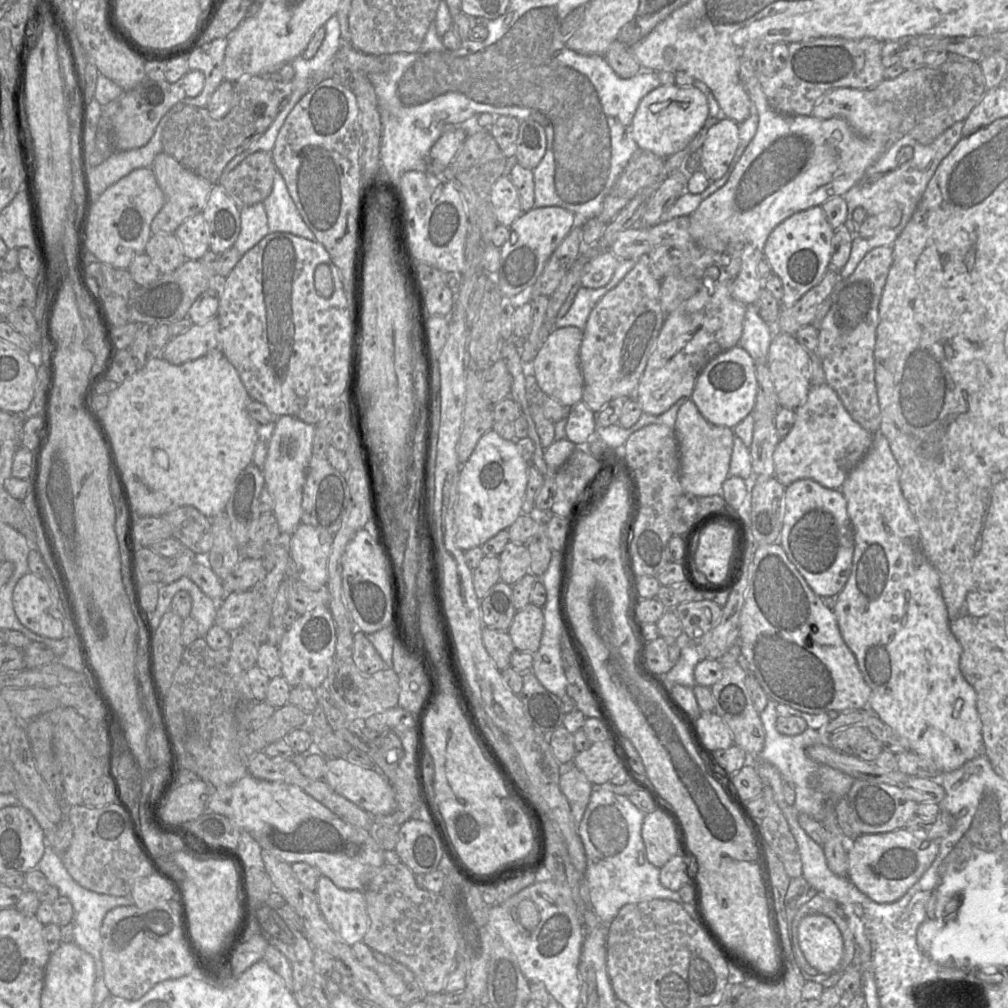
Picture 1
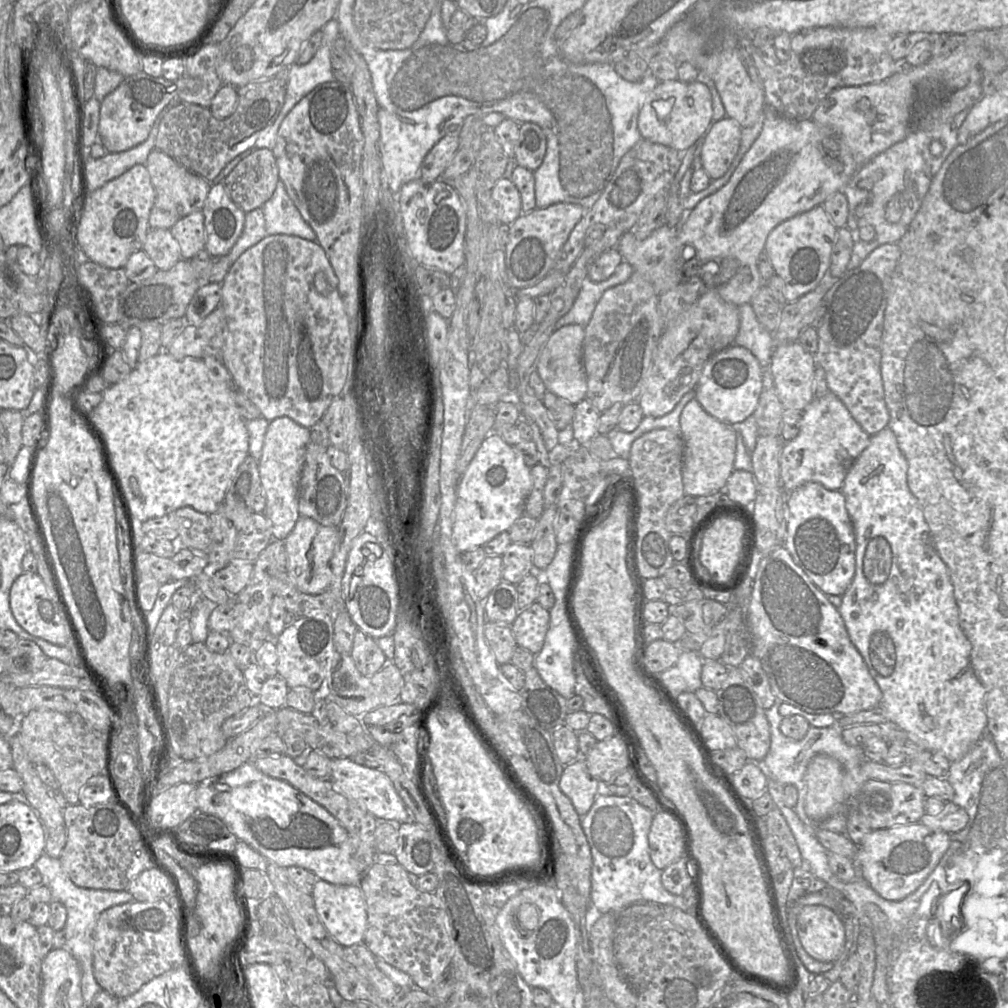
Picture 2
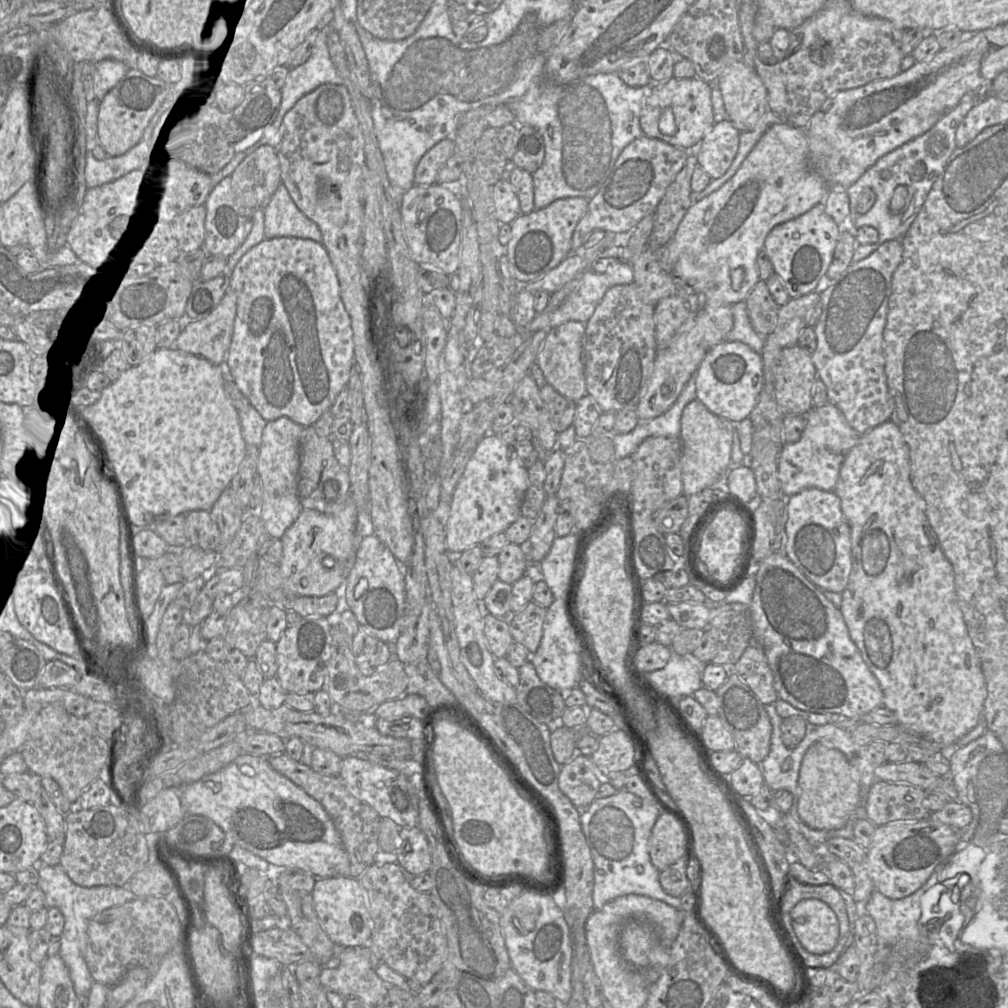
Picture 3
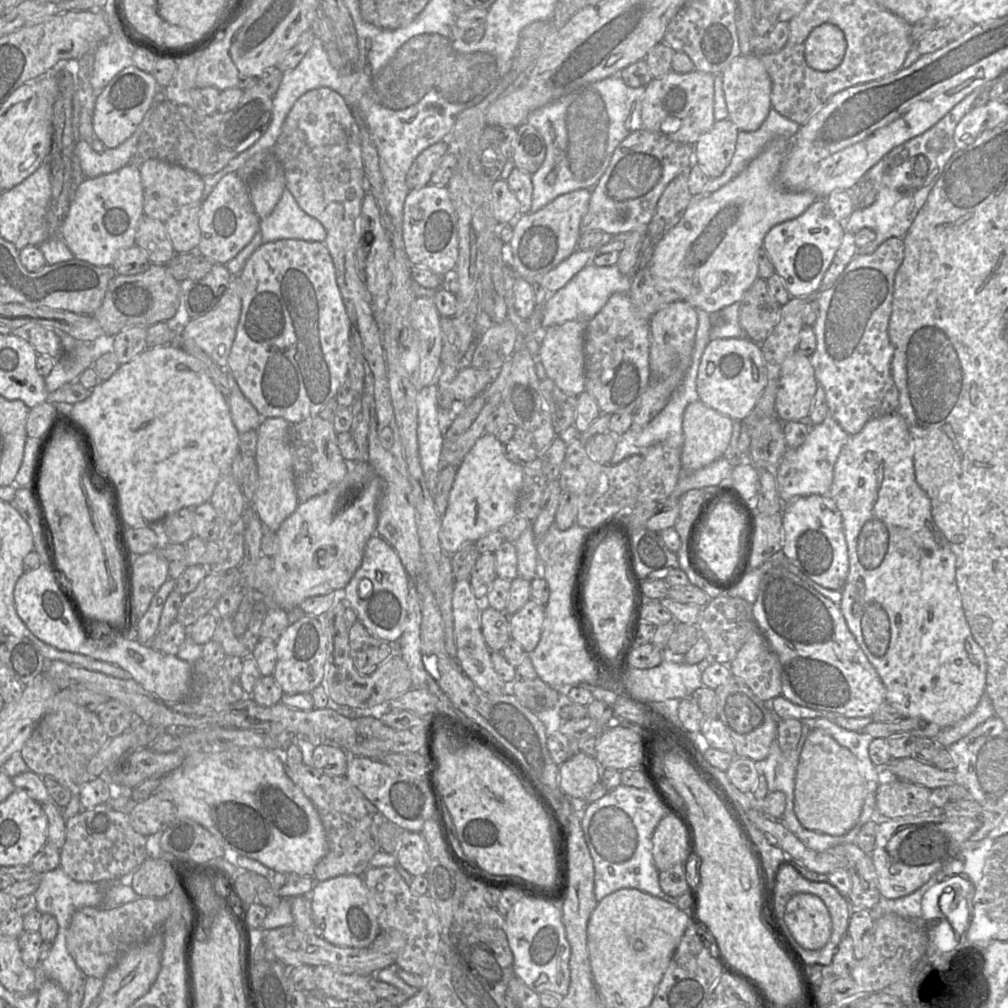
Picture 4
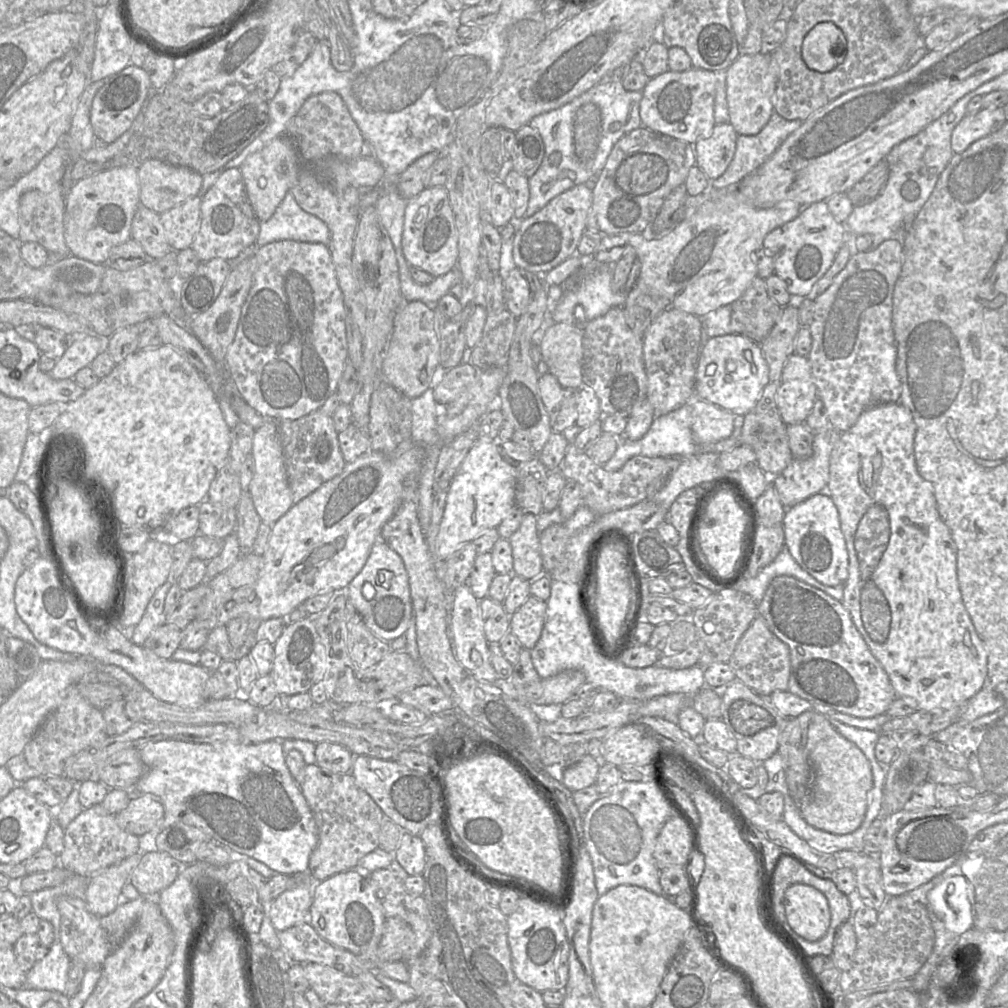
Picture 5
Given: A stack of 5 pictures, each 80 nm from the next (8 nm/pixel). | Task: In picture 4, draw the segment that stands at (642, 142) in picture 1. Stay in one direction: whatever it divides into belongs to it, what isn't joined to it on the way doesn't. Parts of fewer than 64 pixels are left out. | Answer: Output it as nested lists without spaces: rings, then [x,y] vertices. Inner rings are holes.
[[[671,70],[646,85],[641,111],[642,126],[671,140],[694,145],[715,123],[713,100],[713,74],[697,70],[676,73]]]

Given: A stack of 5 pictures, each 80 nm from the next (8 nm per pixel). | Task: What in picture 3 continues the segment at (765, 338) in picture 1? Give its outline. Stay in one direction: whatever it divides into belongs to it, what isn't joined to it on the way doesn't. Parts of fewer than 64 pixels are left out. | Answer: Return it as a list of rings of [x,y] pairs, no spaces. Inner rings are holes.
[[[745,301],[731,306],[733,328],[725,337],[725,341],[739,341],[748,345],[758,354],[762,354],[765,338],[760,336],[752,327]]]

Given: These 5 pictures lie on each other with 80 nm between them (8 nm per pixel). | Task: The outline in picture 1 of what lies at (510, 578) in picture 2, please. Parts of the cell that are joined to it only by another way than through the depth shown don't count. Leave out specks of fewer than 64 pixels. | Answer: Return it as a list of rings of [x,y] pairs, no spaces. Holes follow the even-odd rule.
[[[509,541],[499,555],[500,581],[513,585],[529,572],[530,553],[525,544]]]

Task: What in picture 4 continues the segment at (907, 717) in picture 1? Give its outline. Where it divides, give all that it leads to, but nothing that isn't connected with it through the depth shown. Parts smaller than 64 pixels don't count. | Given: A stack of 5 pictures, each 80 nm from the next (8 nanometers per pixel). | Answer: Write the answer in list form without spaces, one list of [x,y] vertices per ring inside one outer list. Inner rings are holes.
[[[897,412],[869,420],[860,432],[849,437],[835,463],[833,482],[828,495],[835,501],[841,512],[848,546],[849,571],[841,590],[842,601],[839,607],[849,630],[886,688],[886,702],[900,710],[904,718],[920,717],[941,728],[958,723],[974,711],[986,691],[986,657],[983,649],[974,640],[965,618],[956,583],[955,556],[948,541],[933,521],[929,497],[915,480],[912,439],[906,422]]]

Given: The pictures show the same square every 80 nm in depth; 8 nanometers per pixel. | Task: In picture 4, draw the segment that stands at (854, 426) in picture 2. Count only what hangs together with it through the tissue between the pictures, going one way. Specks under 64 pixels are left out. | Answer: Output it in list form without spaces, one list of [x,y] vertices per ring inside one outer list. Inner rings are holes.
[[[831,416],[810,427],[806,441],[795,449],[787,449],[776,468],[776,482],[785,505],[796,498],[813,494],[828,495],[833,482],[834,466],[850,435]]]

